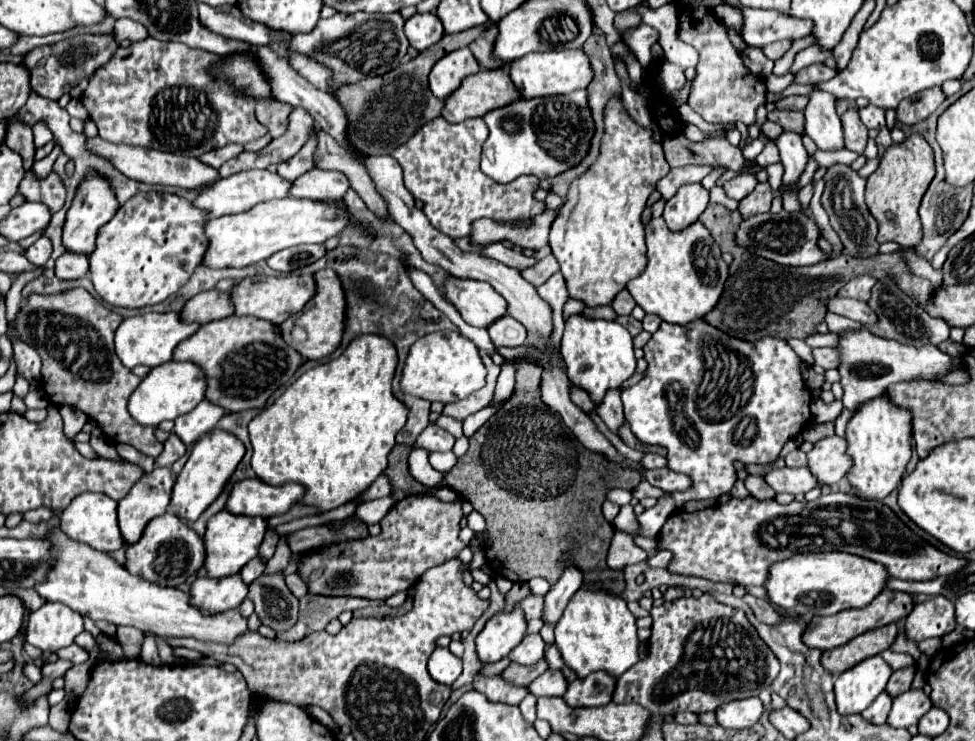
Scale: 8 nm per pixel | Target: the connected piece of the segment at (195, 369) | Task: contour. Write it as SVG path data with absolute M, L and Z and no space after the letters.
M176 362L160 364L160 368L152 368L150 374L142 380L142 384L132 392L128 402L130 416L144 426L158 426L162 420L176 420L182 414L194 410L206 396L206 374L194 362Z

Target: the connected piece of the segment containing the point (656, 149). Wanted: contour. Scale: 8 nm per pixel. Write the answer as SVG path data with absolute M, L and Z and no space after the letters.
M612 98L606 108L606 134L596 164L578 180L570 184L564 206L560 208L558 218L552 224L550 248L560 264L560 272L566 280L568 296L584 302L584 306L606 306L616 294L646 268L646 244L644 244L644 226L640 222L642 210L648 196L656 190L656 182L670 172L670 166L664 158L662 146L652 140L652 132L640 128L630 120L622 108L620 98Z

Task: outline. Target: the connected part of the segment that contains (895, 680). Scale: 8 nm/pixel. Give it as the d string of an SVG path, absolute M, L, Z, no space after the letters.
M912 666L892 672L892 676L890 676L888 684L886 684L888 696L894 698L894 696L900 696L900 694L908 692L908 690L910 690L910 684L912 684L912 678L914 678L914 672L916 672L916 670L914 670Z

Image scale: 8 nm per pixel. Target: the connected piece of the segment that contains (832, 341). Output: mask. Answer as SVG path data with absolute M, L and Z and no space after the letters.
M830 332L827 334L816 333L805 340L805 342L813 349L819 347L835 348L838 346L838 341L839 335Z

